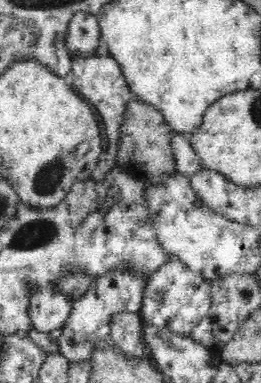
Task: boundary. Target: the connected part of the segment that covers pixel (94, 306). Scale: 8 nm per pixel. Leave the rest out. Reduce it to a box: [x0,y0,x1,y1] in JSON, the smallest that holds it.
[58,262,151,363]

